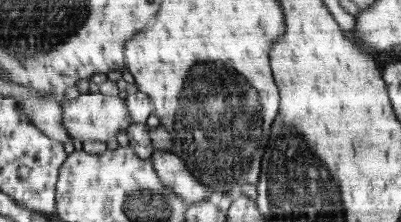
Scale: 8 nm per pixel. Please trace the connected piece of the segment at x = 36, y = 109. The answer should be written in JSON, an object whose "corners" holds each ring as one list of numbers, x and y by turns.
{"corners":[[30,98,19,101,23,112,29,115,31,122,41,128,52,139,65,143,70,140,67,130,63,128,63,110,60,100,55,98]]}

